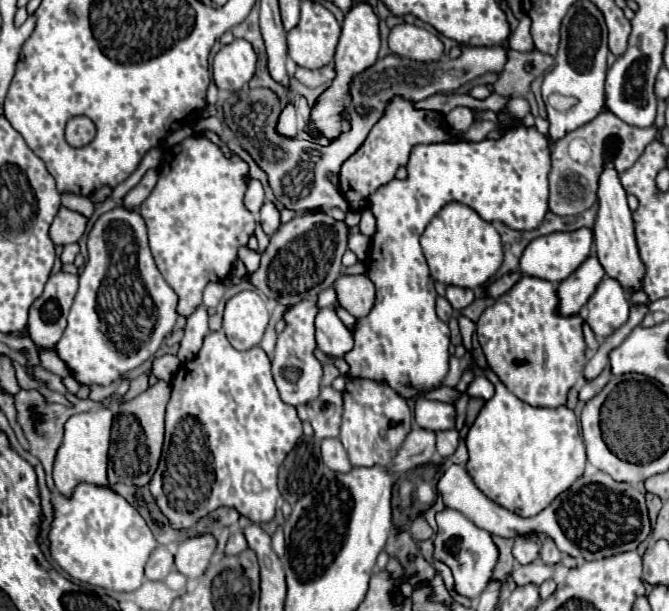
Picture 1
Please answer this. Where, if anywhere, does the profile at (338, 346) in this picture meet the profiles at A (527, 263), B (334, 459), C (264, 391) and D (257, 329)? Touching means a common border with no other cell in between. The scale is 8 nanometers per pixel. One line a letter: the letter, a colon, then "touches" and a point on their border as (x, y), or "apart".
A: apart
B: apart
C: apart
D: apart

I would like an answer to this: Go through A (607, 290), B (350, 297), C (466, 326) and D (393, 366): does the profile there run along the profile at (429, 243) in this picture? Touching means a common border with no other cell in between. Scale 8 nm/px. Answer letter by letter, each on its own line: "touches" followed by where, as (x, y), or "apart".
A: apart
B: apart
C: apart
D: touches (433, 217)

